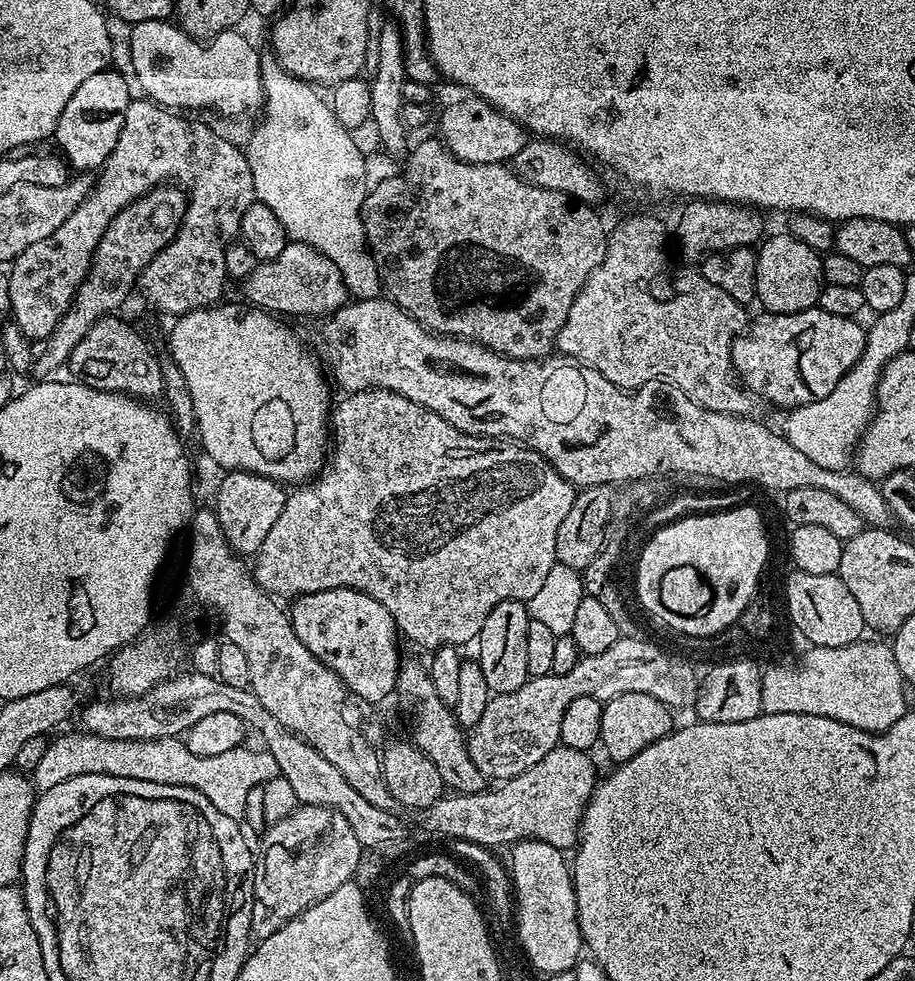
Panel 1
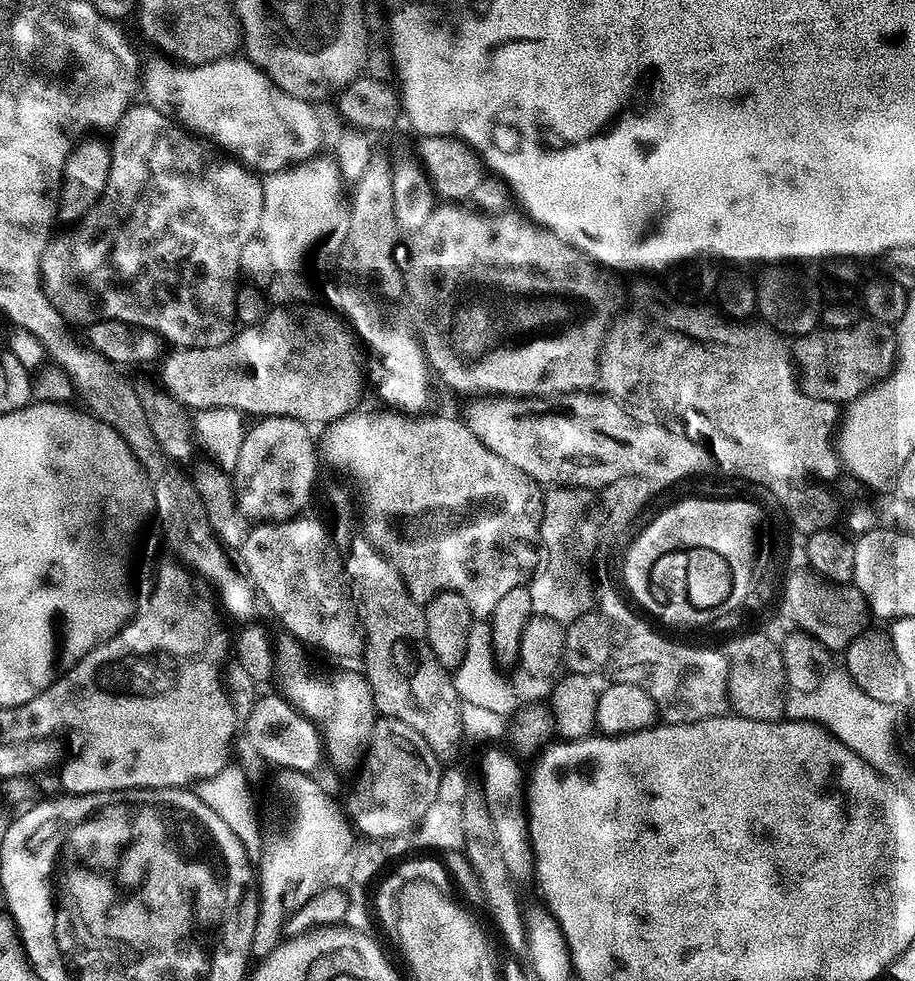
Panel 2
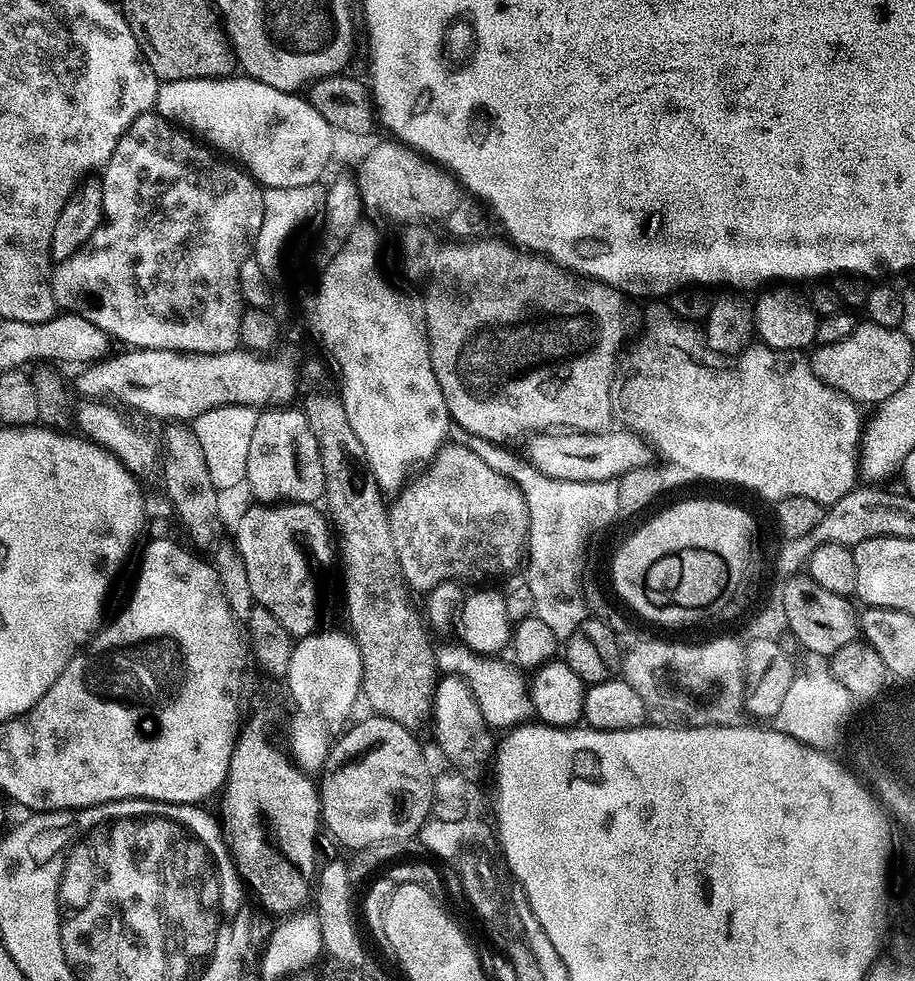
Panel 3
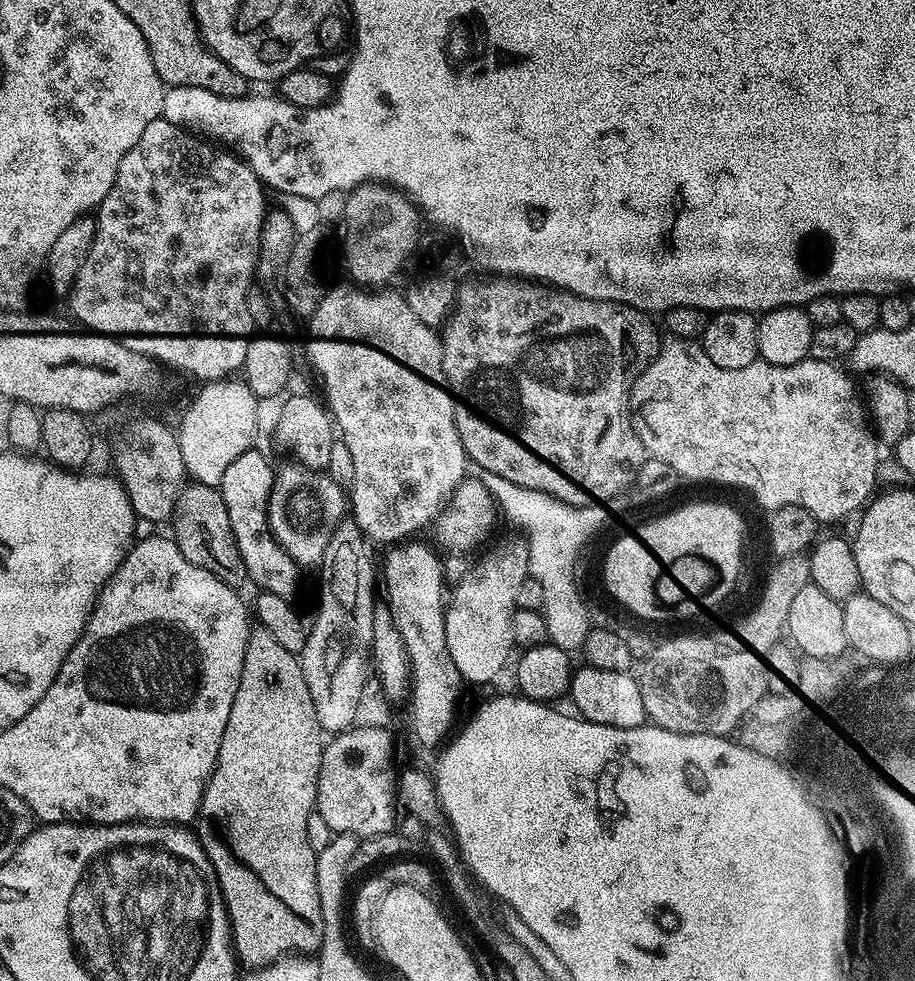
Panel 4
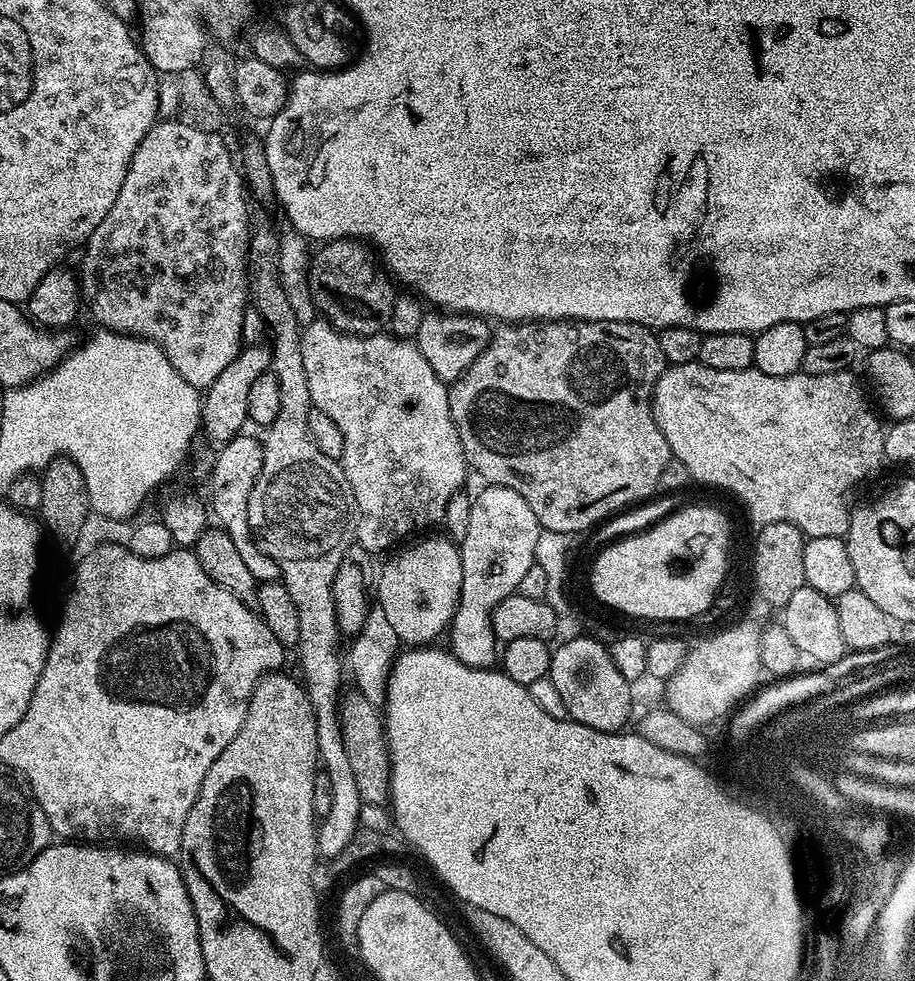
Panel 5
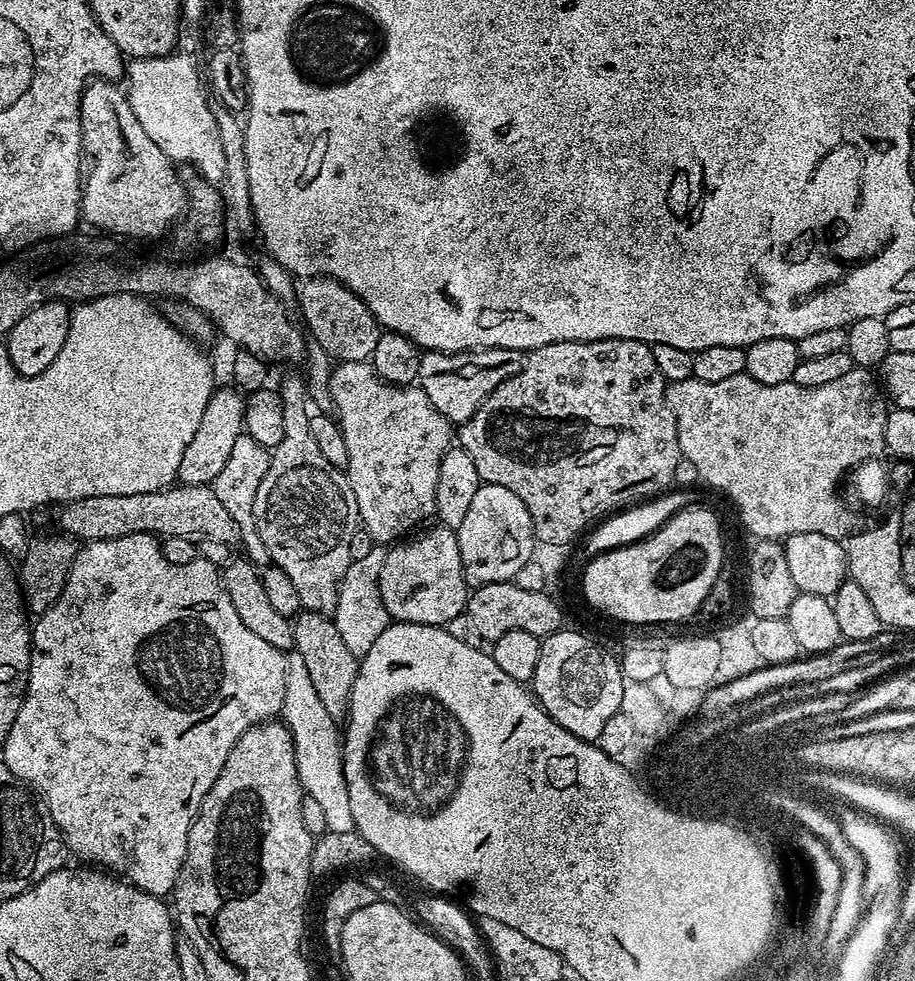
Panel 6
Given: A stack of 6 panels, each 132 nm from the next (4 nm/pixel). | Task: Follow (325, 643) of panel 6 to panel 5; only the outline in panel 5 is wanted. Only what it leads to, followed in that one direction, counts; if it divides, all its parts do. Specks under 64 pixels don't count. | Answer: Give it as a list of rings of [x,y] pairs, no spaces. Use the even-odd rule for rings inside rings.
[[[357,690],[343,693],[338,711],[340,713],[340,729],[344,739],[344,749],[350,758],[350,770],[354,770],[354,782],[358,782],[361,801],[365,805],[387,805],[390,800],[388,791],[390,761],[388,759],[388,742],[384,739],[381,713]]]

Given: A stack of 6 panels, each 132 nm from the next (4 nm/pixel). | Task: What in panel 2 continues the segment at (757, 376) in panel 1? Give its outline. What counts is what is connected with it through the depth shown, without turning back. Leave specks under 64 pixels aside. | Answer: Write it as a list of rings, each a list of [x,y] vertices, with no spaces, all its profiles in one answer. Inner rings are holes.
[[[867,318],[846,330],[821,327],[803,337],[801,344],[804,345],[797,352],[795,349],[794,356],[800,359],[799,371],[801,368],[808,376],[800,376],[798,384],[807,396],[816,400],[855,400],[888,374],[896,356],[893,333],[885,325]]]

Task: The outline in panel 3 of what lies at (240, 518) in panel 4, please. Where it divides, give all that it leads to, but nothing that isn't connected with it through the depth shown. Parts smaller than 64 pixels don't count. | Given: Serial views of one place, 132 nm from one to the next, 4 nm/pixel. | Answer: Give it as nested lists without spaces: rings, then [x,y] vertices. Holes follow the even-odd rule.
[[[265,503],[256,504],[241,514],[234,543],[242,554],[242,562],[246,562],[246,578],[250,578],[250,590],[254,590],[257,605],[274,613],[293,638],[308,636],[317,631],[316,619],[320,616],[320,592],[316,589],[316,572],[312,568],[328,568],[332,564],[329,517],[323,511],[320,513],[316,504]]]

